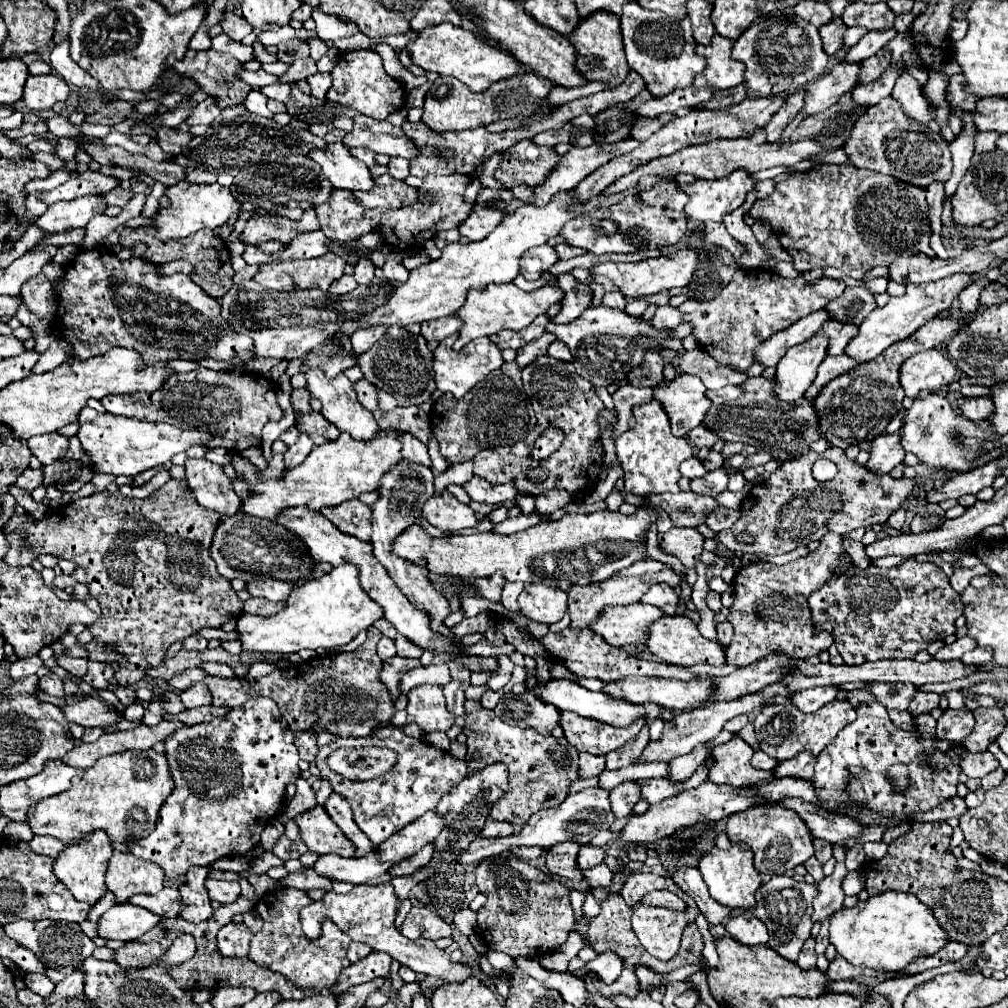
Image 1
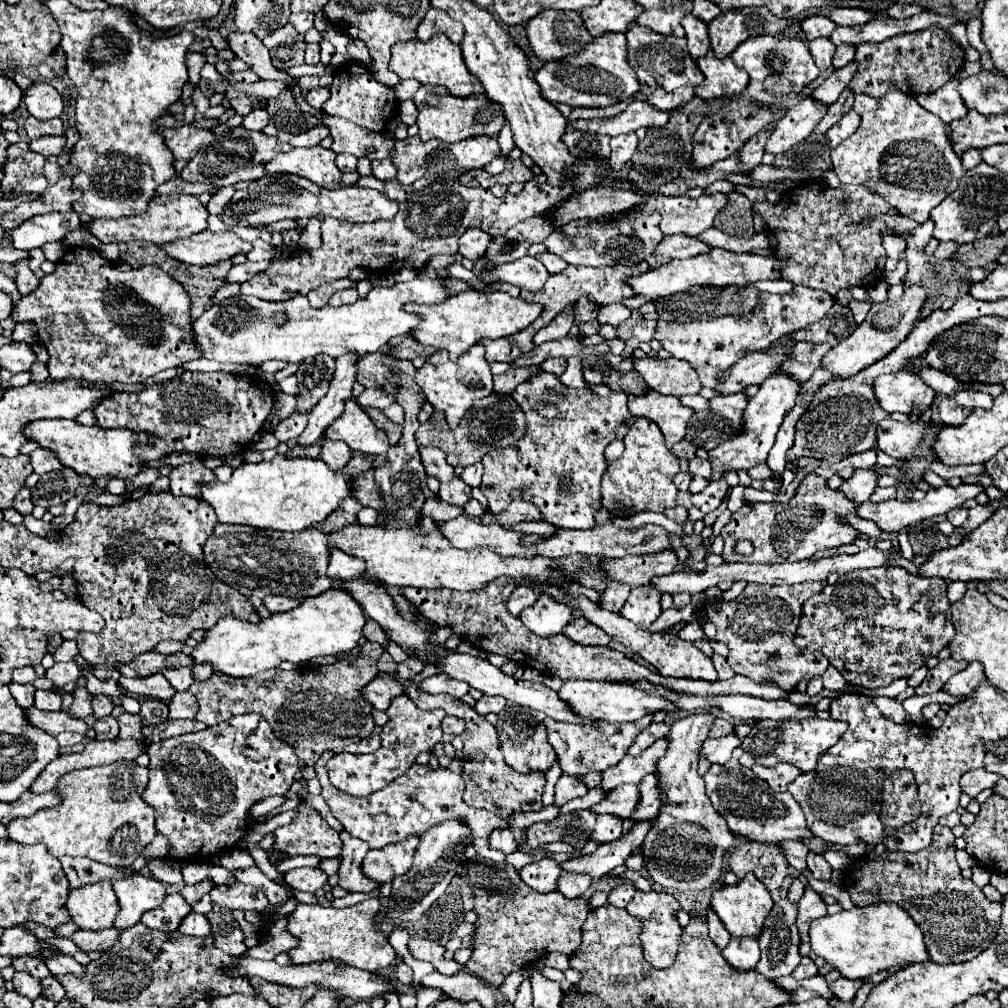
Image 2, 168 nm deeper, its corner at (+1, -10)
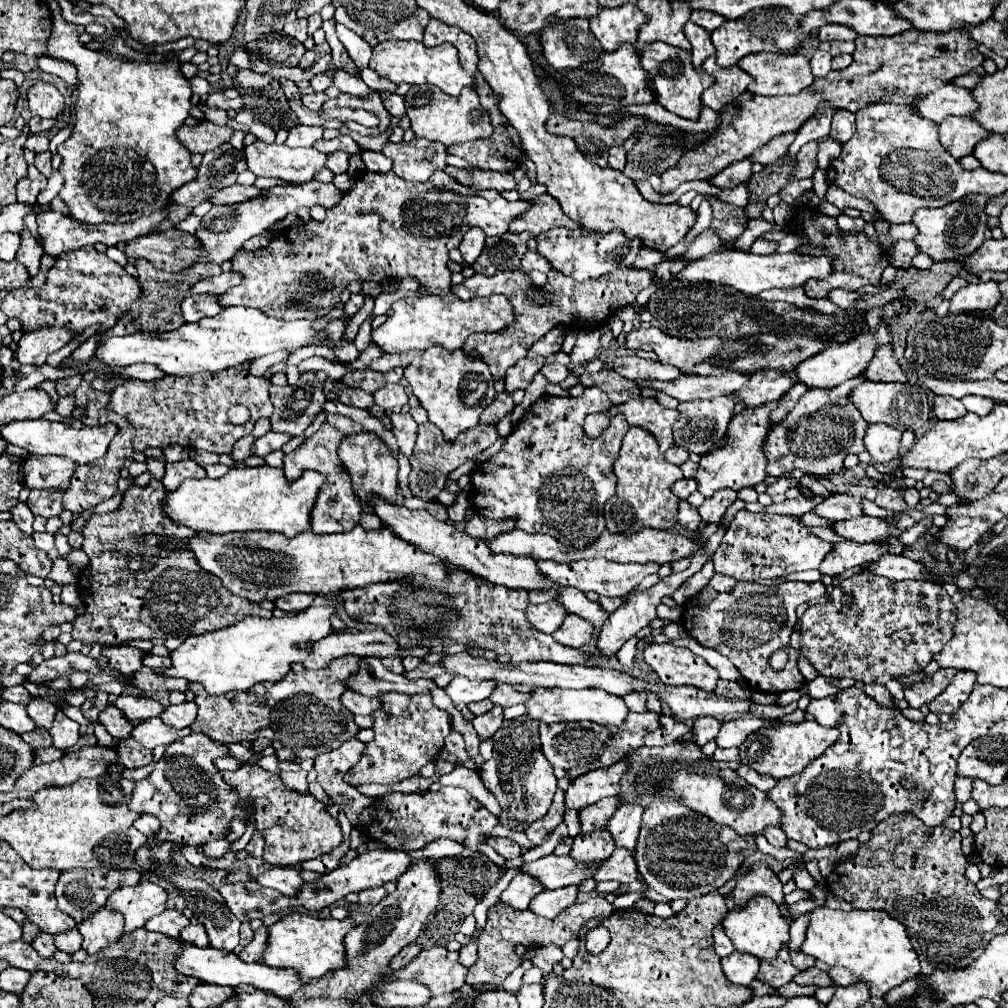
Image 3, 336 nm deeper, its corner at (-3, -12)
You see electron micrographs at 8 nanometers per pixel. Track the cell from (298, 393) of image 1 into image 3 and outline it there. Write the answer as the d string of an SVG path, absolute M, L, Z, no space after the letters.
M269 431L267 435L263 435L263 437L259 437L257 441L255 441L255 445L253 445L253 451L255 451L255 455L259 455L259 457L265 457L265 455L269 455L271 451L277 451L277 449L281 449L285 443L289 443L293 437L291 435L281 435L281 433L275 433L275 431Z

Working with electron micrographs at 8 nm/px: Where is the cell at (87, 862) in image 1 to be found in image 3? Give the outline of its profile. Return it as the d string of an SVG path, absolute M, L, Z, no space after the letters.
M101 907L93 911L89 919L83 919L77 929L83 935L83 949L91 955L119 941L119 937L123 935L123 919L121 915L117 915L117 911Z

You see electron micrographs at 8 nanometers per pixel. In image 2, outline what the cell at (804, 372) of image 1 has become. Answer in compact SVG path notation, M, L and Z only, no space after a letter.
M775 373L759 385L757 395L749 399L749 403L743 411L743 429L741 429L741 433L737 433L727 443L719 443L715 449L709 451L707 459L713 467L713 473L711 473L709 481L719 481L729 469L731 471L739 471L739 469L749 471L753 465L759 465L759 463L767 461L769 449L775 443L777 429L783 423L783 417L789 413L789 409L793 409L793 401L797 399L797 389L799 387L801 387L801 383L785 377L785 373Z

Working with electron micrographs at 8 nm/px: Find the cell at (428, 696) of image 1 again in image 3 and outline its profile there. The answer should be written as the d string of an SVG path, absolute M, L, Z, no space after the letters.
M387 693L381 697L383 707L375 711L375 737L367 743L367 749L357 765L345 773L345 781L353 787L363 783L381 783L391 785L419 773L419 769L435 761L443 749L443 741L451 731L449 715L437 709L429 695L403 695Z

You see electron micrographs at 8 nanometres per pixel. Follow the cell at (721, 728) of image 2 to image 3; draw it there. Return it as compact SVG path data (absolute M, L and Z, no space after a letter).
M701 717L693 723L693 731L695 731L695 743L697 745L705 745L707 741L713 741L717 737L717 731L721 727L719 719L713 717Z

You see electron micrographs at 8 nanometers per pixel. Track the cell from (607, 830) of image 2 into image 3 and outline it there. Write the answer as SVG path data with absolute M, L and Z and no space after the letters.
M597 829L597 831L591 831L589 835L575 837L571 855L581 863L591 863L591 861L607 859L615 851L615 847L617 845L613 843L613 835L609 835L609 831L605 829Z

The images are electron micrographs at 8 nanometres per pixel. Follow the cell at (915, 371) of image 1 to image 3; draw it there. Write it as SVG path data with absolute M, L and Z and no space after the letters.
M867 381L859 387L855 387L853 393L849 395L849 399L859 407L861 415L867 423L887 423L887 425L899 427L901 431L921 429L931 415L927 391L919 385L909 385L909 383L873 383L873 381Z

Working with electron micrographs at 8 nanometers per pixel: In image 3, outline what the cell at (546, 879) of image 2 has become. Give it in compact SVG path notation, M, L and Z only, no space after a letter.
M519 873L511 881L507 891L501 893L501 901L515 909L527 909L529 903L533 901L533 895L539 895L541 891L545 891L545 887L541 887L541 883L537 883L537 879L533 879L533 875Z

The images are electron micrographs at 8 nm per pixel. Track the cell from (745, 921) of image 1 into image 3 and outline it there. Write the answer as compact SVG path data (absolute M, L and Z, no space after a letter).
M735 951L733 955L721 959L721 967L731 983L749 985L757 977L759 959L753 955L745 955L741 951Z

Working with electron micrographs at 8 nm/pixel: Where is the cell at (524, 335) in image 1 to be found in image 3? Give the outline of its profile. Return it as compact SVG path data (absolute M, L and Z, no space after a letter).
M521 269L515 271L499 271L493 277L479 275L475 273L473 277L465 279L459 285L453 285L451 291L461 297L461 295L493 295L493 293L503 293L517 315L517 323L501 333L481 333L481 335L471 335L465 341L463 351L469 355L479 355L491 369L491 375L495 379L501 379L505 371L515 365L521 357L527 355L531 343L535 343L539 337L543 337L553 325L565 325L573 329L593 329L603 325L609 315L619 311L625 305L631 305L641 289L645 289L651 283L651 273L647 269L617 269L615 273L603 275L599 279L589 279L589 281L575 281L561 271L551 271L549 279L543 287L533 285L527 275Z

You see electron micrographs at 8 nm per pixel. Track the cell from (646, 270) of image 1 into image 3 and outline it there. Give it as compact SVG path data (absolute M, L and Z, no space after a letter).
M725 251L725 253L713 253L705 259L695 259L693 263L687 263L683 271L677 273L675 279L695 283L695 281L709 281L709 283L721 283L727 287L733 287L739 293L747 295L759 295L765 289L773 287L795 287L803 285L807 279L817 277L823 279L831 273L831 257L813 257L813 255L801 255L801 253L773 253L773 255L753 255L745 251Z

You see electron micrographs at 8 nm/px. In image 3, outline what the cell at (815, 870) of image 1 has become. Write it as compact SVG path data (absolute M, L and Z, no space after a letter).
M771 827L771 829L767 829L765 833L767 833L765 837L767 837L767 841L769 841L771 845L775 845L775 847L787 847L787 841L789 841L789 839L787 839L785 831L781 831L779 827L775 827L775 829Z

